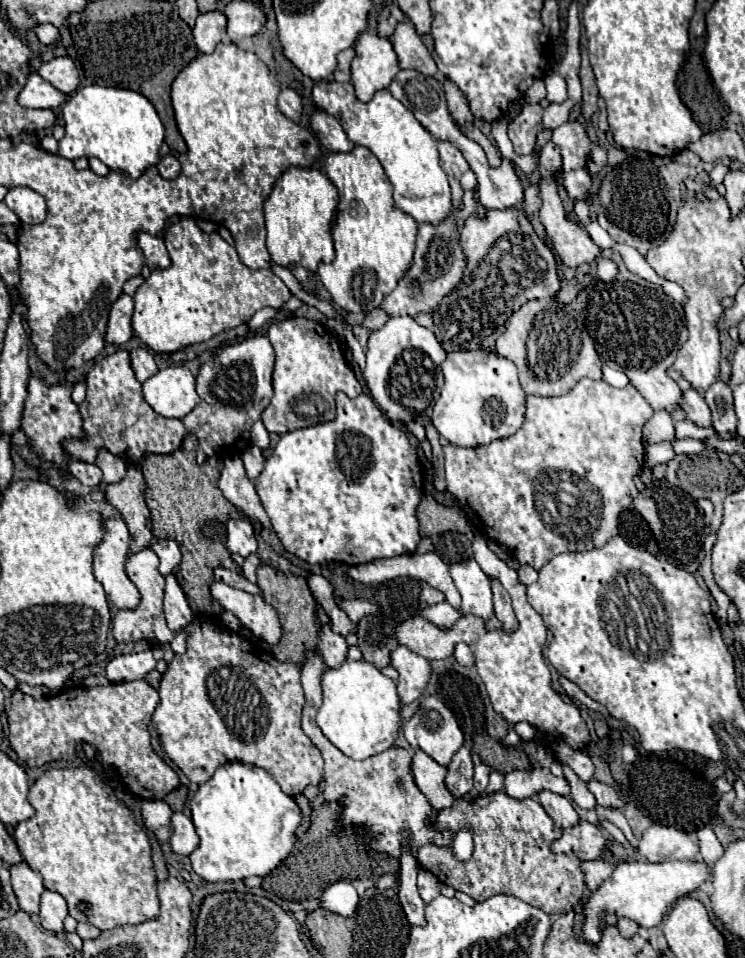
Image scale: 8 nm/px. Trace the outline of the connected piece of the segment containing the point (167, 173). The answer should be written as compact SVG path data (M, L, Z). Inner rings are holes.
M164 156L158 164L158 172L162 178L176 178L180 174L180 162L174 156Z

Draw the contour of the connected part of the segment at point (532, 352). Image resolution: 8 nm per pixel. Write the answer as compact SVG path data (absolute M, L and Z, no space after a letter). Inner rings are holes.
M532 300L526 302L518 312L514 312L506 324L506 332L496 340L496 352L498 356L508 358L516 364L524 392L534 396L562 396L570 392L572 386L584 376L592 380L602 378L602 370L600 370L602 360L594 350L588 330L584 328L584 320L572 306L558 304L556 300Z

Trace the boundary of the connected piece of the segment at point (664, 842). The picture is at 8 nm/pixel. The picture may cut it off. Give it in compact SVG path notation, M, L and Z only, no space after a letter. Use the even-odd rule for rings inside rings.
M652 824L644 830L638 840L638 854L646 862L664 862L664 860L682 860L688 856L698 856L698 844L690 838L688 832Z

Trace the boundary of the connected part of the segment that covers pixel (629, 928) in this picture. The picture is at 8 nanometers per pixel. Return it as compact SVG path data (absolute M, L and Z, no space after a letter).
M618 918L618 924L616 924L616 928L620 930L620 934L624 936L624 938L628 938L628 936L634 936L636 932L638 932L638 924L634 922L634 920L630 920L630 918Z

